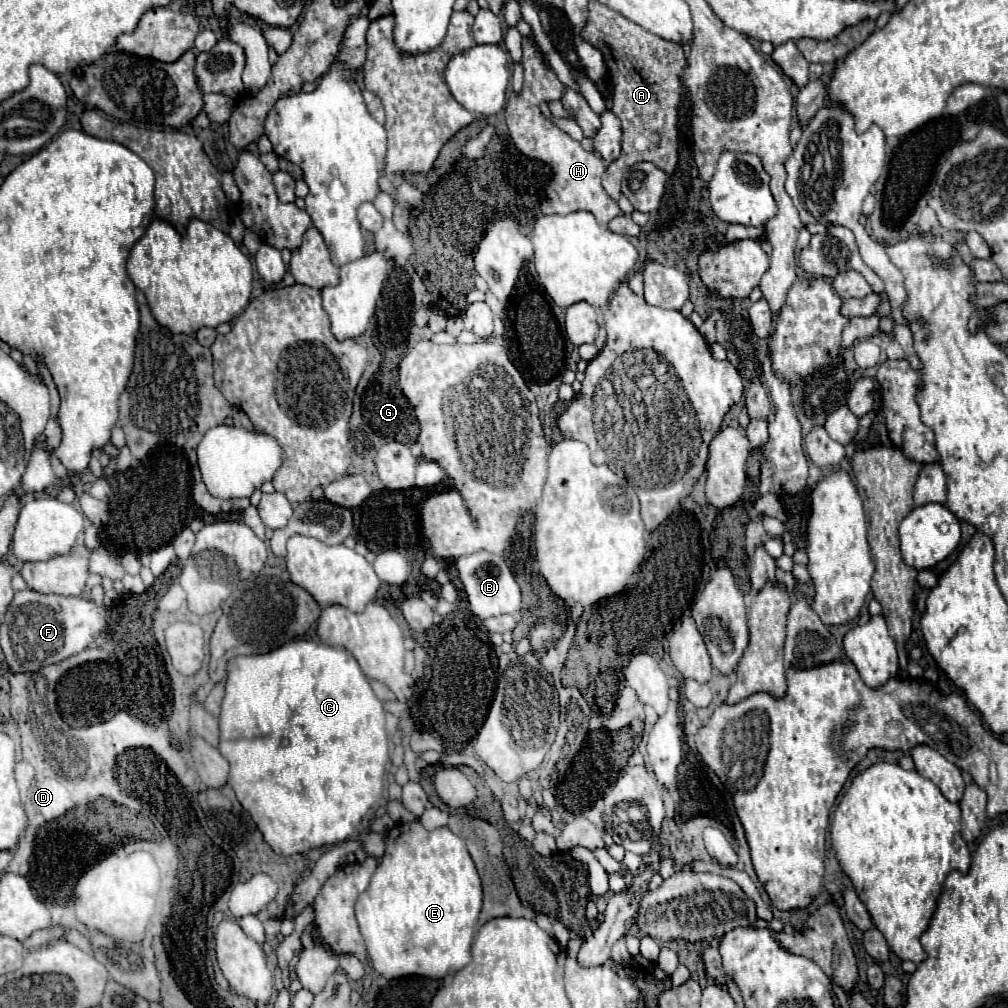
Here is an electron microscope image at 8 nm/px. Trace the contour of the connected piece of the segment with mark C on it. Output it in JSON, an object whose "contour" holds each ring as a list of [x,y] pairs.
{"contour":[[[289,641],[269,653],[263,655],[239,655],[231,657],[227,661],[227,679],[225,679],[225,697],[221,703],[221,715],[219,715],[219,729],[221,729],[221,743],[219,751],[229,761],[231,773],[229,773],[229,785],[235,791],[239,803],[249,811],[255,825],[263,833],[265,841],[271,845],[271,849],[279,855],[293,855],[293,853],[305,853],[315,847],[333,845],[347,841],[353,837],[357,827],[361,825],[367,811],[373,807],[373,803],[379,799],[383,791],[383,773],[387,765],[387,735],[385,735],[385,709],[383,703],[375,697],[365,673],[361,671],[357,659],[341,649],[331,647],[315,641]]]}

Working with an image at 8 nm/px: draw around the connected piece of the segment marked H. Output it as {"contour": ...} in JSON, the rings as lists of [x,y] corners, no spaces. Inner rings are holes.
{"contour":[[[523,39],[523,69],[525,69],[523,91],[521,95],[513,93],[511,99],[507,101],[505,121],[515,147],[521,153],[529,155],[531,159],[547,163],[555,171],[555,179],[553,183],[549,183],[545,191],[547,195],[541,201],[541,211],[545,215],[567,215],[573,211],[589,211],[601,225],[607,225],[613,217],[623,215],[617,201],[613,201],[601,185],[601,175],[605,173],[607,167],[601,155],[597,155],[595,151],[585,151],[579,145],[579,141],[571,139],[565,131],[561,131],[541,115],[539,105],[543,101],[549,103],[561,99],[565,85],[557,79],[557,75],[549,67],[545,67],[543,59],[539,57],[539,51],[533,47],[529,39]]]}

